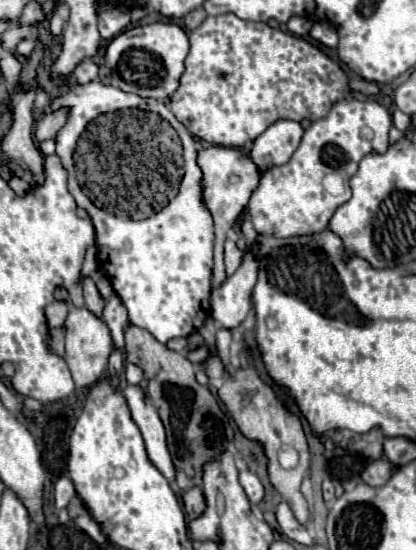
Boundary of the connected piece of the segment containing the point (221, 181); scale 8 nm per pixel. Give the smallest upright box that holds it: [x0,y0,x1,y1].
[198,146,260,288]

